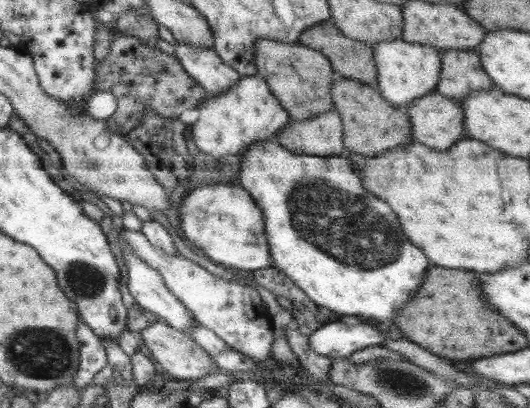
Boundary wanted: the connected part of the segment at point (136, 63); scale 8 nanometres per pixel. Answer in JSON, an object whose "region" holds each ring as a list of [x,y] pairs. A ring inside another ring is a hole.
{"region":[[[112,30],[111,46],[102,61],[95,61],[94,92],[108,91],[117,99],[115,112],[105,119],[110,131],[124,136],[134,129],[143,118],[146,108],[154,110],[165,118],[179,117],[182,111],[199,107],[208,94],[201,85],[188,75],[178,59],[148,47],[137,37],[126,37]]]}

